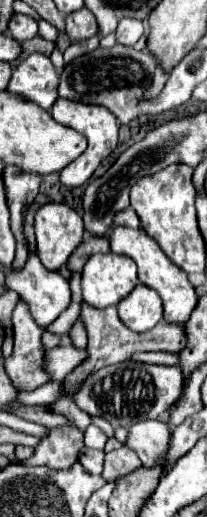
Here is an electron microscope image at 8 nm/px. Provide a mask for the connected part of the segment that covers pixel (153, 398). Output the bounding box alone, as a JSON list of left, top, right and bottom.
[68,360,184,428]

